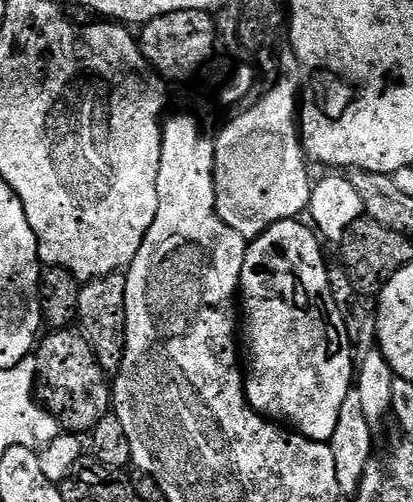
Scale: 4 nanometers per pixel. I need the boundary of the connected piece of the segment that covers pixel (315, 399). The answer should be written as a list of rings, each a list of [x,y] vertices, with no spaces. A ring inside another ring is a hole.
[[[299,219],[280,220],[274,226],[267,228],[261,236],[256,237],[248,244],[246,258],[242,262],[239,291],[242,293],[242,316],[243,319],[244,316],[248,319],[248,360],[252,363],[252,369],[247,369],[244,378],[244,393],[248,399],[248,404],[259,416],[283,422],[289,429],[299,432],[301,436],[316,440],[320,444],[326,444],[334,438],[334,430],[338,426],[338,413],[342,410],[342,402],[346,402],[349,392],[353,391],[354,388],[354,357],[352,343],[346,330],[346,322],[342,318],[330,290],[330,282],[328,281],[330,264],[329,261],[324,261],[324,252],[320,249],[321,237],[307,223],[305,223],[306,225],[300,223]]]

